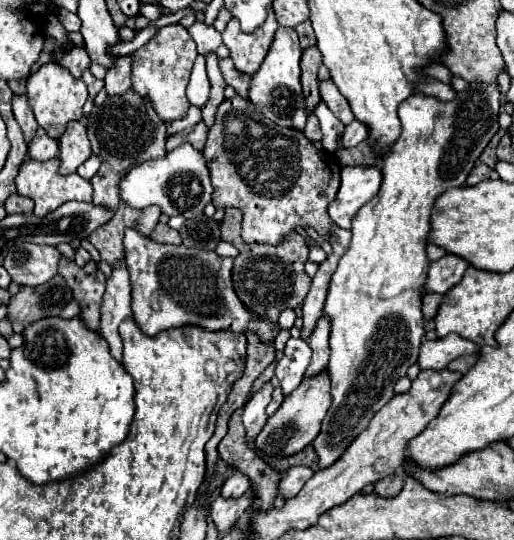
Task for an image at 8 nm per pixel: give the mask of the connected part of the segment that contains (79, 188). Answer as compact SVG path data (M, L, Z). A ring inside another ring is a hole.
M26 159L20 167L20 173L16 177L16 193L30 197L36 203L36 207L34 207L36 217L48 215L50 211L58 209L66 201L84 201L84 203L92 201L92 185L90 185L88 179L80 177L78 173L64 177L64 175L58 173L58 169L60 169L60 159L52 159L52 161L46 161L46 163Z

